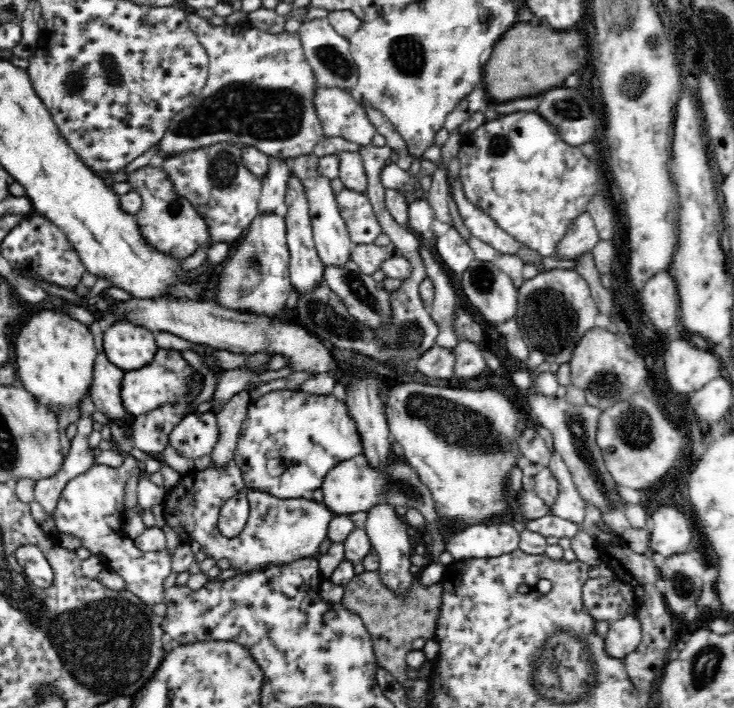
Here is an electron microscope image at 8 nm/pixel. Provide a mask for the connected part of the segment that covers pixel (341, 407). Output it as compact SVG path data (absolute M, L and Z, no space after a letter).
M298 389L294 390L274 390L266 393L265 395L257 398L255 401L250 400L248 405L246 418L242 421L240 426L240 434L238 434L238 440L236 440L236 446L234 448L233 458L237 460L237 463L242 467L244 479L246 479L246 485L265 492L279 499L289 499L292 497L308 497L314 490L320 488L321 483L324 481L325 474L336 463L343 460L350 460L355 456L362 455L362 449L360 449L360 439L358 439L358 433L354 430L354 423L348 415L347 405L342 403L334 397L334 395L309 395L304 391Z

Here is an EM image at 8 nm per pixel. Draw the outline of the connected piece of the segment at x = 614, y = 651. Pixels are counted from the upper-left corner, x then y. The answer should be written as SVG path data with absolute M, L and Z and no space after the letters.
M629 612L610 623L605 638L606 650L610 656L624 658L638 648L642 637L643 628L639 618Z

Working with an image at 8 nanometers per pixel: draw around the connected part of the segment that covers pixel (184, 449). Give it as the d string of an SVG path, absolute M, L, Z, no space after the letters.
M211 410L186 415L170 435L171 445L192 459L213 450L218 436L217 415Z

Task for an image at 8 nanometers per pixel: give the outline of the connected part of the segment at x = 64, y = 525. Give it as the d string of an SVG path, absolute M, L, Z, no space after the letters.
M133 453L125 455L123 469L93 465L84 474L74 476L64 484L58 494L56 506L51 512L58 534L70 535L80 540L80 546L90 555L102 558L109 570L120 573L126 590L137 594L143 601L162 602L162 582L170 573L171 555L162 552L146 552L136 546L135 540L124 533L122 496L125 480L137 470Z

